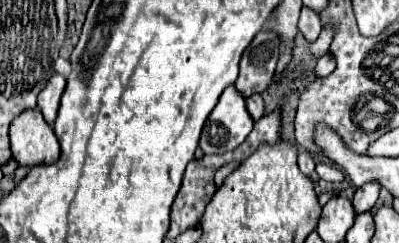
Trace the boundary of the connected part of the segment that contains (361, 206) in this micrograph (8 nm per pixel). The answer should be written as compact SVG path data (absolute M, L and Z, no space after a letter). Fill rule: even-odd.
M366 183L364 187L356 189L354 193L354 199L352 199L352 207L354 207L354 213L356 215L362 215L366 211L370 211L378 199L378 191L380 187L376 187L374 183Z

